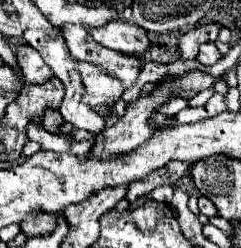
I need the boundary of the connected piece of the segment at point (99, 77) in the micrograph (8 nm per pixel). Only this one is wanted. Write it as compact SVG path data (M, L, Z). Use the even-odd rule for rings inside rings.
M76 62L76 67L84 83L83 102L88 103L92 109L96 109L100 115L106 117L112 111L114 101L118 101L118 97L124 91L120 81L104 75L104 71L88 63Z

